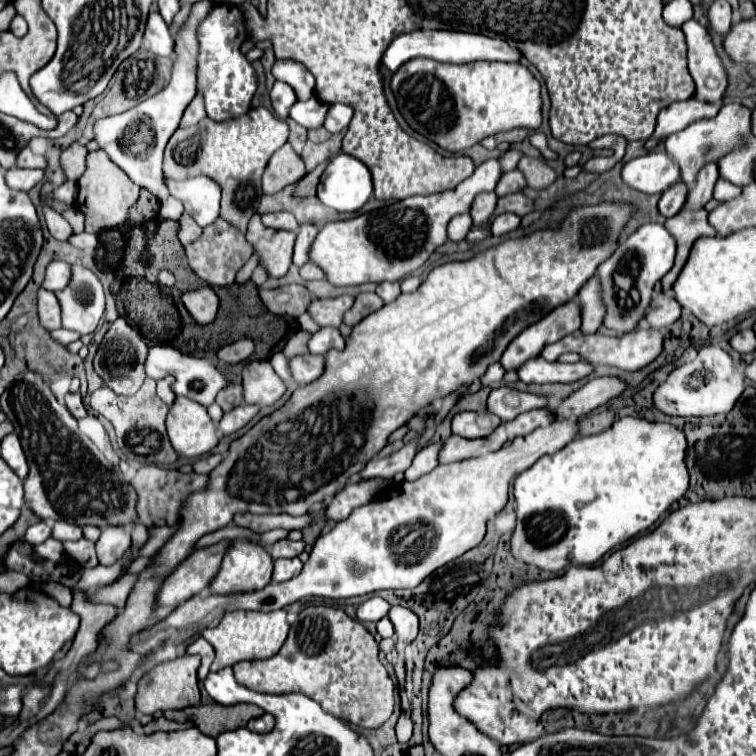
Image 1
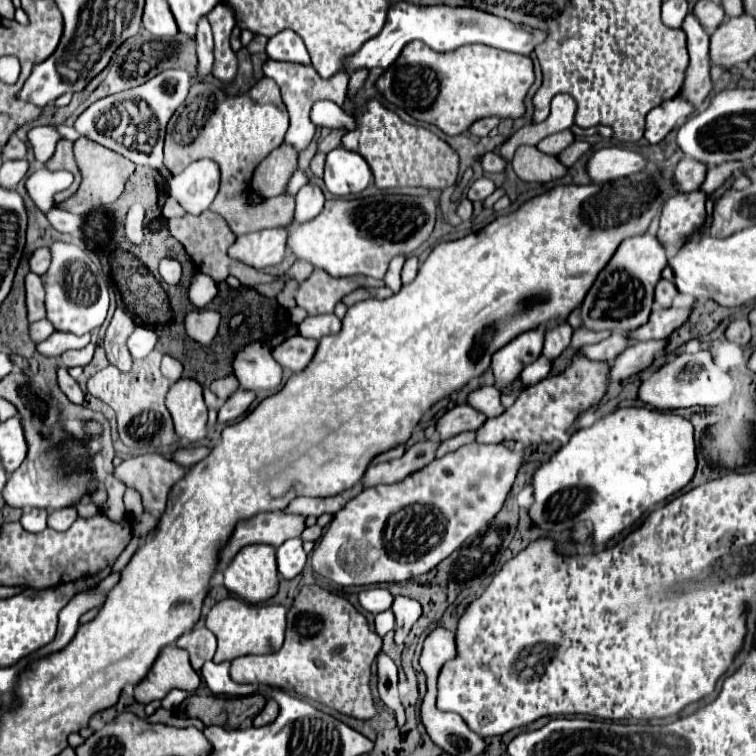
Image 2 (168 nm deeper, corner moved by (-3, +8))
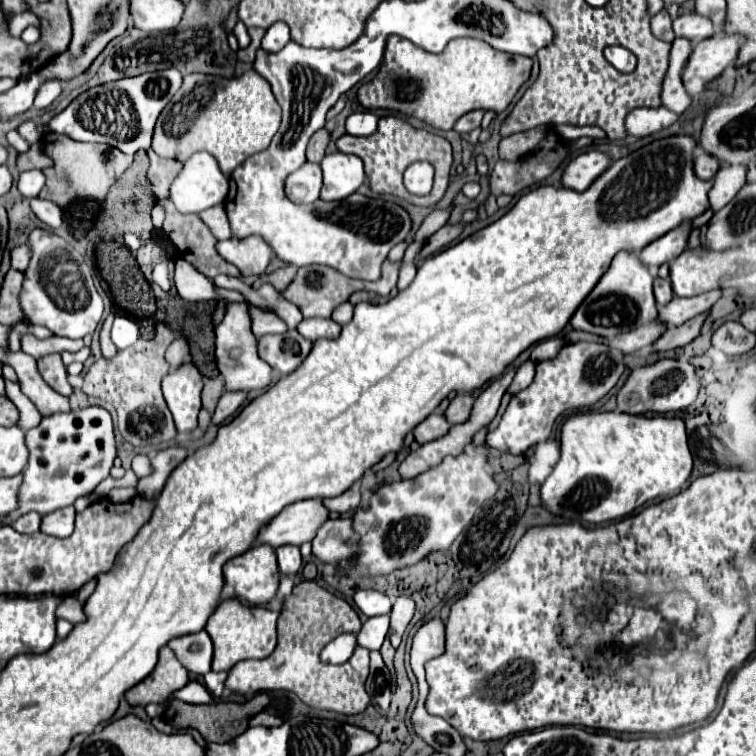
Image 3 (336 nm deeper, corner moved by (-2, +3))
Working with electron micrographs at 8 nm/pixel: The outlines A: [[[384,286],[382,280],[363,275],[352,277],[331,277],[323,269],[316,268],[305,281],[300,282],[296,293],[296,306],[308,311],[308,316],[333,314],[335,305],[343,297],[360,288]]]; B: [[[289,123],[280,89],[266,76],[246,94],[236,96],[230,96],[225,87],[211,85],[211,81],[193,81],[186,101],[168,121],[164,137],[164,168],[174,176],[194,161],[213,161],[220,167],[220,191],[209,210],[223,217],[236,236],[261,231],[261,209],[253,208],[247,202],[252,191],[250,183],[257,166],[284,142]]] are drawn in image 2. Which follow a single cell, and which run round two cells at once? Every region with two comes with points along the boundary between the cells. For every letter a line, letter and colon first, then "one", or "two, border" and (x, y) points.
A: one
B: one

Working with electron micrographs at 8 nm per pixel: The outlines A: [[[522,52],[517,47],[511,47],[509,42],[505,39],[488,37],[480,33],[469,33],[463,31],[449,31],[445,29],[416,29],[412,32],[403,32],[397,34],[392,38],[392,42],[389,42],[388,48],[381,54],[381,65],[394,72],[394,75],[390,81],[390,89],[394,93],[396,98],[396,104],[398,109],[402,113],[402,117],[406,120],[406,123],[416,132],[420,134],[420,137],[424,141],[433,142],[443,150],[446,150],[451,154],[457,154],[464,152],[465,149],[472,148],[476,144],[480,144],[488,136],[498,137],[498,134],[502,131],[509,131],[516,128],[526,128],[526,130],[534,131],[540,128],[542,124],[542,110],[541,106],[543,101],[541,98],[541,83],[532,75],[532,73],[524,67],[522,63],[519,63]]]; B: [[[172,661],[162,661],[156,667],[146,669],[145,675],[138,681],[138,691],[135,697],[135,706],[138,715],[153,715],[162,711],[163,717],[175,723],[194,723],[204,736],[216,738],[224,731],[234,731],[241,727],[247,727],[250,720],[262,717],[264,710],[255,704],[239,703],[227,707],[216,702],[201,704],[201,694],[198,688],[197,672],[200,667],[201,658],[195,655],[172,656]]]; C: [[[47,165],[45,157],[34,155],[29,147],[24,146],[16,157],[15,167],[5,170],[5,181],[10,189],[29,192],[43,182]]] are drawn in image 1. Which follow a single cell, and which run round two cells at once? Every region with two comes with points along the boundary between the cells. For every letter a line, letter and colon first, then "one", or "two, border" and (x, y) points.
A: two, border (517, 62), (482, 59), (451, 63), (427, 57), (414, 57), (406, 60), (394, 72)
B: two, border (201, 704), (178, 709), (167, 709), (164, 712)
C: two, border (15, 167), (40, 168), (43, 170)

